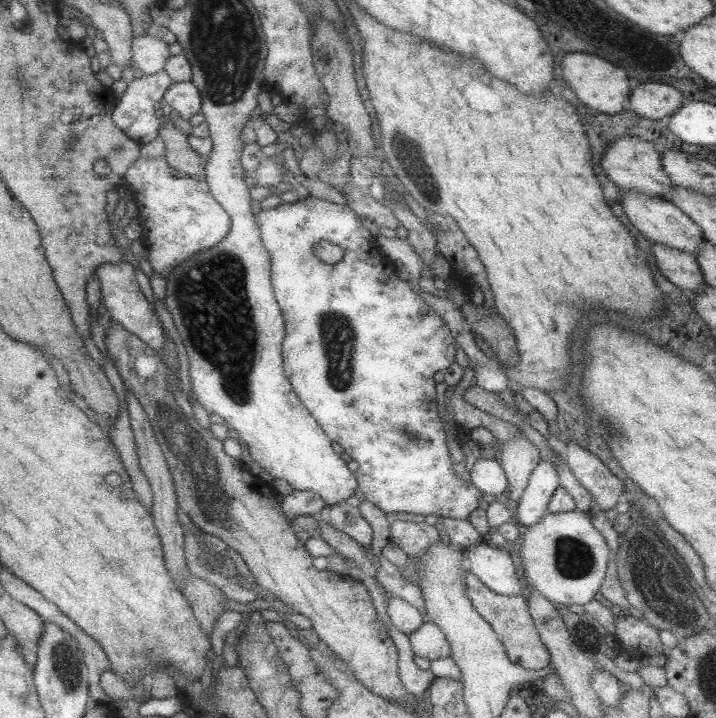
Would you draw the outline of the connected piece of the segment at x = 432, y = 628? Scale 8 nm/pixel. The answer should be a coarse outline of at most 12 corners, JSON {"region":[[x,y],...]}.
{"region":[[431,620],[408,634],[415,655],[450,656],[450,646]]}

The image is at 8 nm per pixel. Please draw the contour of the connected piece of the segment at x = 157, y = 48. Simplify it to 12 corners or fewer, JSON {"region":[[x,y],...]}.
{"region":[[156,31],[132,38],[132,66],[144,75],[163,70],[169,46]]}

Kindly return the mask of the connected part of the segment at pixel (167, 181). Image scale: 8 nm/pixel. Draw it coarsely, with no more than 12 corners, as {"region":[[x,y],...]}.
{"region":[[139,155],[123,184],[155,274],[229,232],[204,180]]}

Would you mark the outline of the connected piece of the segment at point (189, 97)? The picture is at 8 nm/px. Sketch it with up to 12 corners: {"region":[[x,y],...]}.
{"region":[[172,82],[161,110],[188,120],[200,112],[201,95],[187,82]]}

